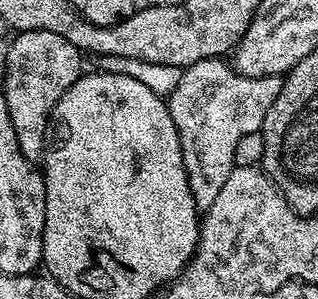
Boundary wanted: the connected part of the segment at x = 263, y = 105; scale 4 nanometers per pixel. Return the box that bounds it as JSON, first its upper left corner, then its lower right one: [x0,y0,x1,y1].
[166,59,284,212]

